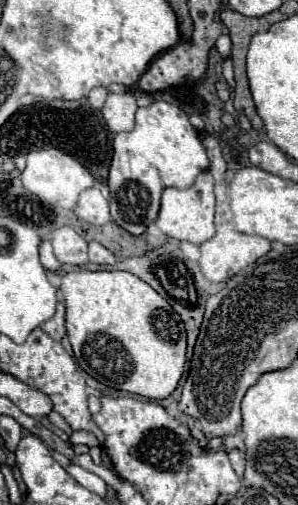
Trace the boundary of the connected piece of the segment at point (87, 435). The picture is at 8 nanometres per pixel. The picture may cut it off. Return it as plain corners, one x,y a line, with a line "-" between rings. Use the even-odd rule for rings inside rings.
72,431
68,443
74,447
74,445
88,445
88,447
94,447
94,445
100,445
98,439
90,433
90,431

